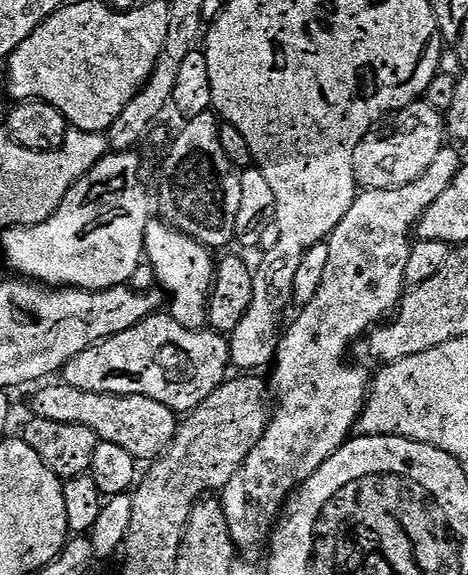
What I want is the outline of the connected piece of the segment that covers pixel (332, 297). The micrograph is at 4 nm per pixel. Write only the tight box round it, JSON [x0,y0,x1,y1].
[219,188,423,553]

